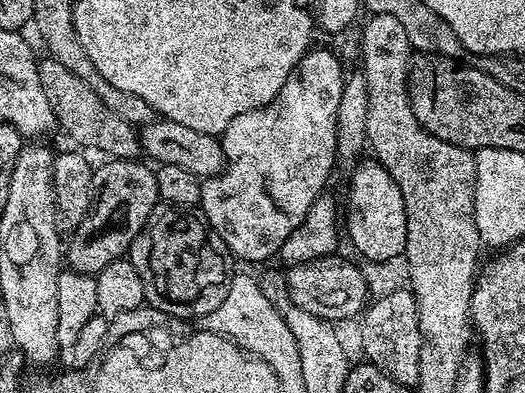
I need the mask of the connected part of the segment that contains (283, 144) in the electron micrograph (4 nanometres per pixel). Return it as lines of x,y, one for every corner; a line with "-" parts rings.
308,49
300,62
293,68
293,72
285,80
281,92
269,103
256,110
245,112
237,116
232,122
225,127
221,135
223,143
223,157
225,159
225,169
222,174
206,179
203,182
203,191
201,192
201,214
207,225
212,226
225,240
225,244
231,249
232,255
236,259
244,258
247,262
263,262
266,258
275,258
279,249
285,244
285,240
291,233
302,224
309,208
324,193
323,185
331,178
331,169
337,166
335,157
335,129
337,128
337,108
341,104
341,92
343,91
343,80
345,69
339,63
339,58
331,50

